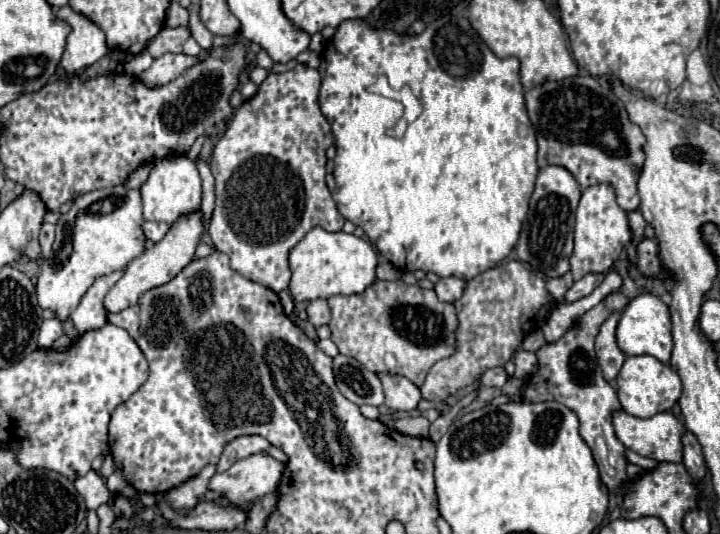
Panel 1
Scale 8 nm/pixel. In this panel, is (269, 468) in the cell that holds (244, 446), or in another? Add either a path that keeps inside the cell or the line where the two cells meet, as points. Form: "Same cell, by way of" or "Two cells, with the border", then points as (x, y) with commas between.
Two cells, with the border (217, 473), (225, 472), (238, 460), (266, 452)

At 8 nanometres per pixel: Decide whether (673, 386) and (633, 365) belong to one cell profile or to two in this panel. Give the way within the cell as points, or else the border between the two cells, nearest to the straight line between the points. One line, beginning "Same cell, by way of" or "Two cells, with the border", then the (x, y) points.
Same cell, by way of (663, 382), (639, 373)

